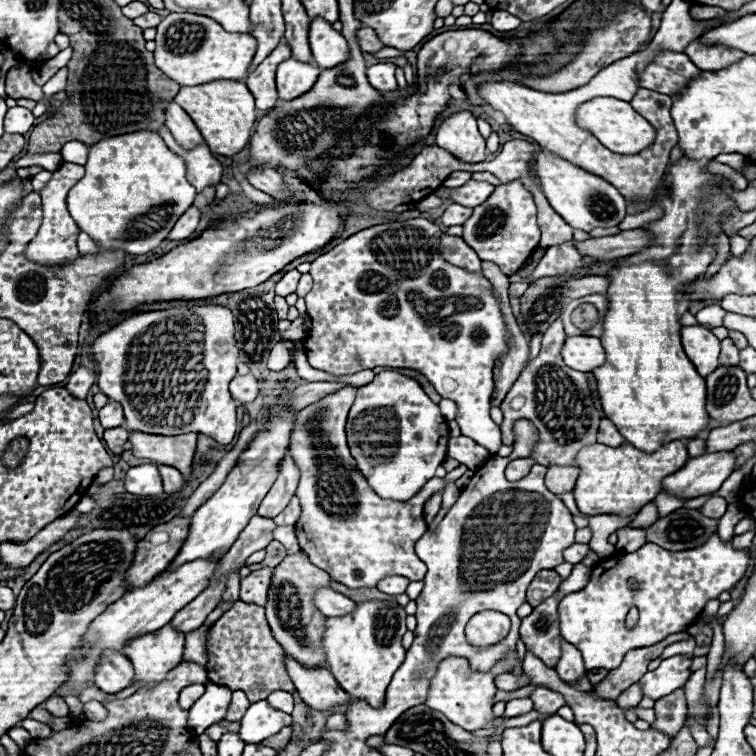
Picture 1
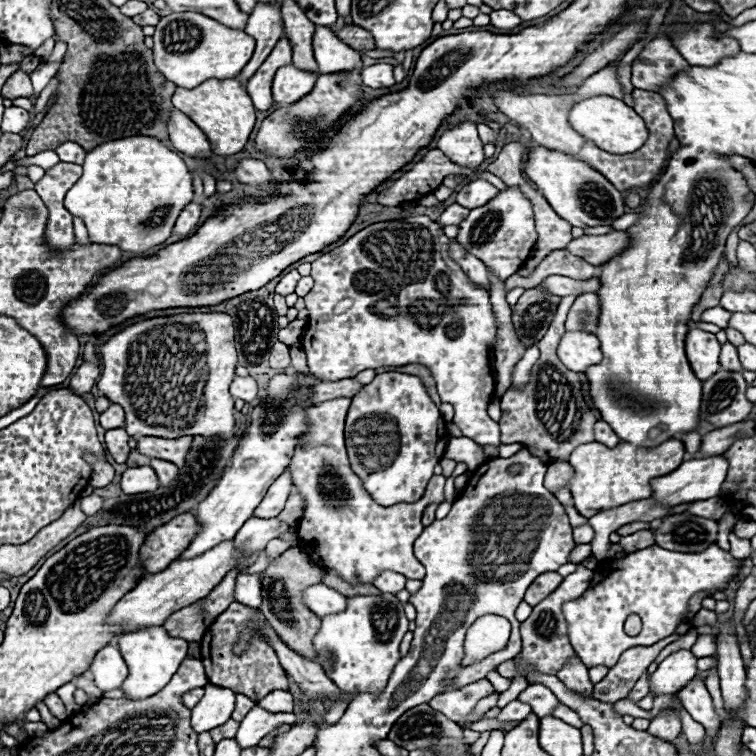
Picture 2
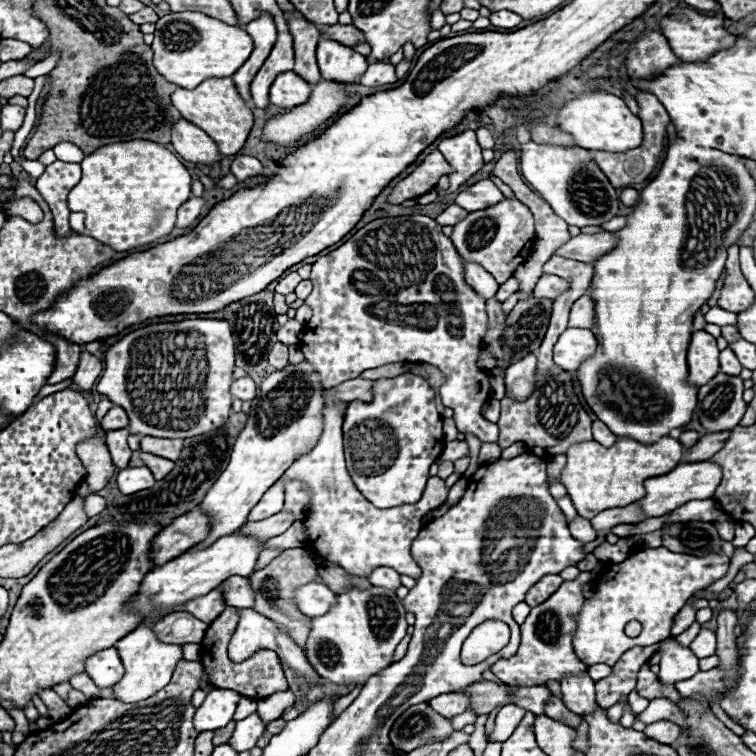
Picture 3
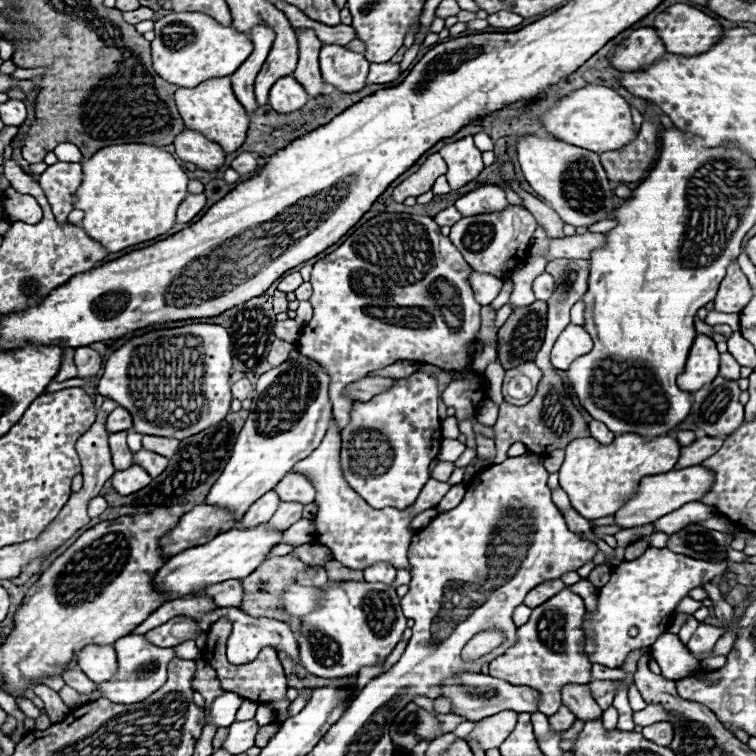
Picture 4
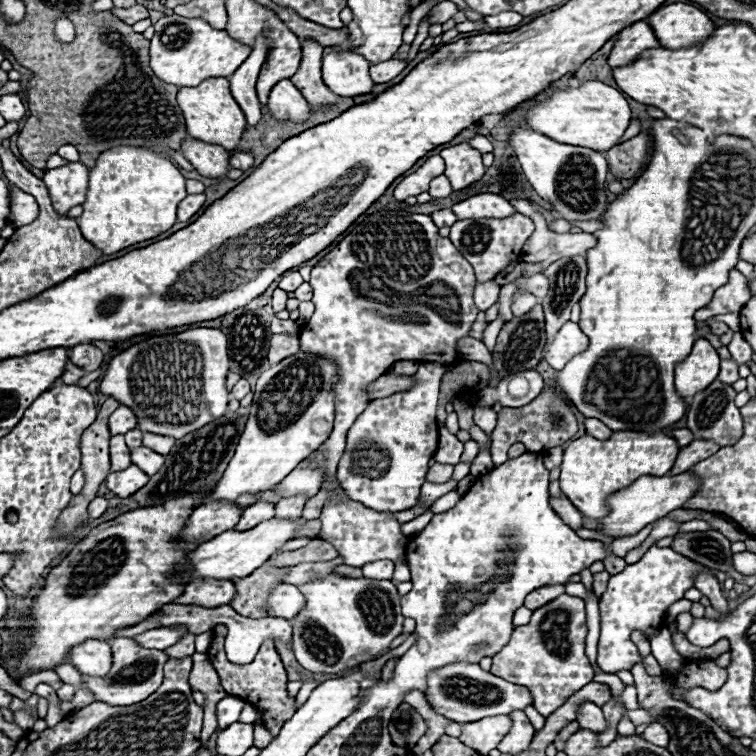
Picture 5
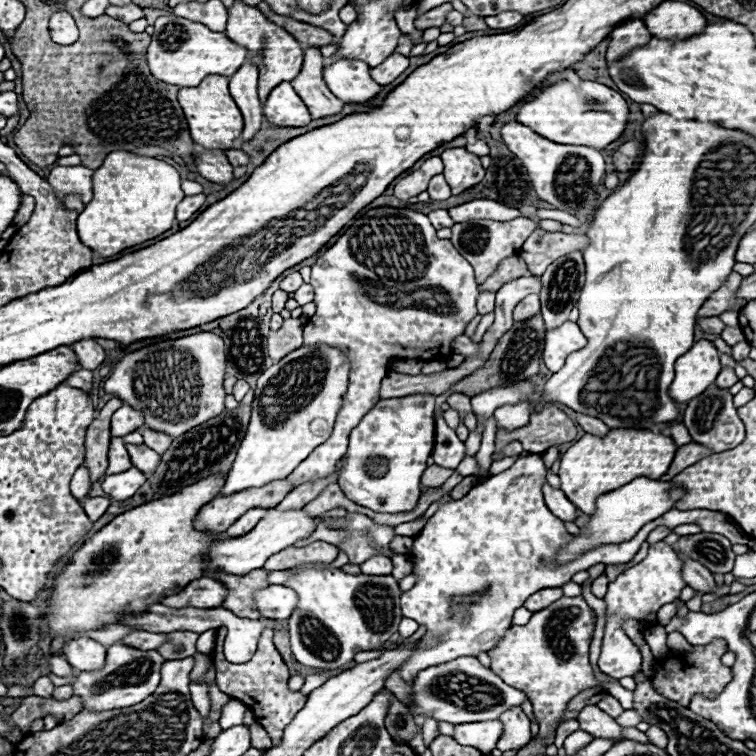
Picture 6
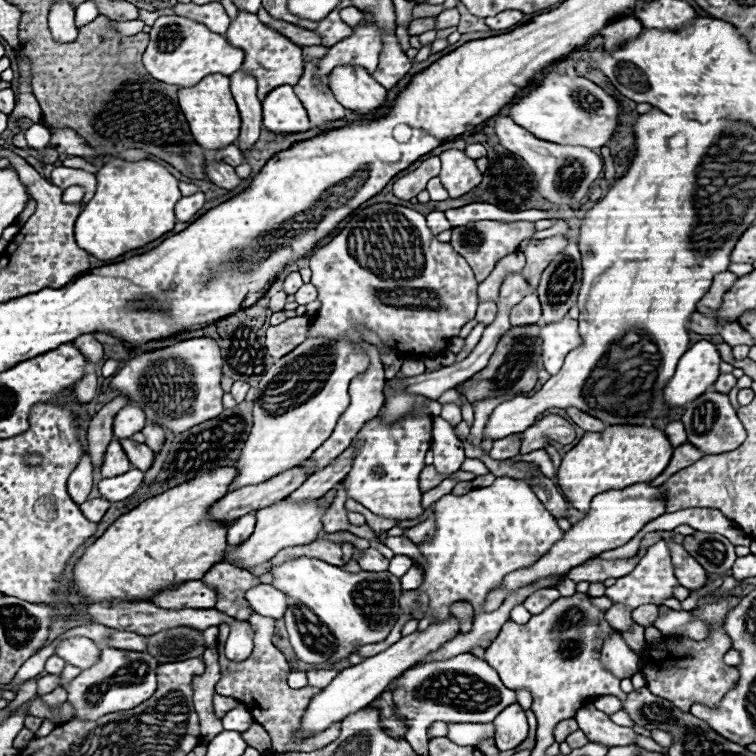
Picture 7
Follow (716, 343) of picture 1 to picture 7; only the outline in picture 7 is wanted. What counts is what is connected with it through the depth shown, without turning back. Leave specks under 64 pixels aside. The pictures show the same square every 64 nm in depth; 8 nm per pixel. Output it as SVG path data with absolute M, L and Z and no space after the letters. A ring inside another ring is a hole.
M706 340L696 342L680 358L674 376L668 380L668 386L664 386L664 402L670 408L676 408L704 394L720 376L718 364L720 354L716 346Z

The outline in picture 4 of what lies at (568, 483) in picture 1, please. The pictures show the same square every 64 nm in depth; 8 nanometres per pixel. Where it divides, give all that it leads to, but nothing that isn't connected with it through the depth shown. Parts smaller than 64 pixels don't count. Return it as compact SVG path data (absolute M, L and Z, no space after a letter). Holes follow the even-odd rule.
M554 450L552 454L548 454L544 458L544 466L546 466L548 472L558 472L562 462L564 462L564 450Z

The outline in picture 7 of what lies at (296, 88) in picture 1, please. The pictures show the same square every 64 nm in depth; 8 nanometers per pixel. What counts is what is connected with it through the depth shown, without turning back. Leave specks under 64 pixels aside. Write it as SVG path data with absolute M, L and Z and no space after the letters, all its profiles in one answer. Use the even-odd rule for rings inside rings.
M278 86L264 100L264 128L278 136L300 134L310 128L306 110L296 98L292 86Z

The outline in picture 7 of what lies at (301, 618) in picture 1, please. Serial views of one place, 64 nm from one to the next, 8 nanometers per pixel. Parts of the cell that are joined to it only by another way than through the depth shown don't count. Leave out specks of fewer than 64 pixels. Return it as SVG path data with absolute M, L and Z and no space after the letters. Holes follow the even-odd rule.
M218 562L204 574L202 582L218 592L214 606L216 610L238 620L246 620L252 614L252 608L244 600L244 592L260 584L254 574L246 570L236 570L236 566L228 562Z

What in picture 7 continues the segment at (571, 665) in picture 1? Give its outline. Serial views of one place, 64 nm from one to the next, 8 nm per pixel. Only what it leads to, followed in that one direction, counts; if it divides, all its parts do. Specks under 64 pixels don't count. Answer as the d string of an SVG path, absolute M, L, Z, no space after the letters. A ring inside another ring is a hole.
M592 704L582 706L576 712L576 722L584 734L588 734L590 742L602 742L604 746L632 746L636 744L636 732L626 726L616 726L608 714L596 710Z

